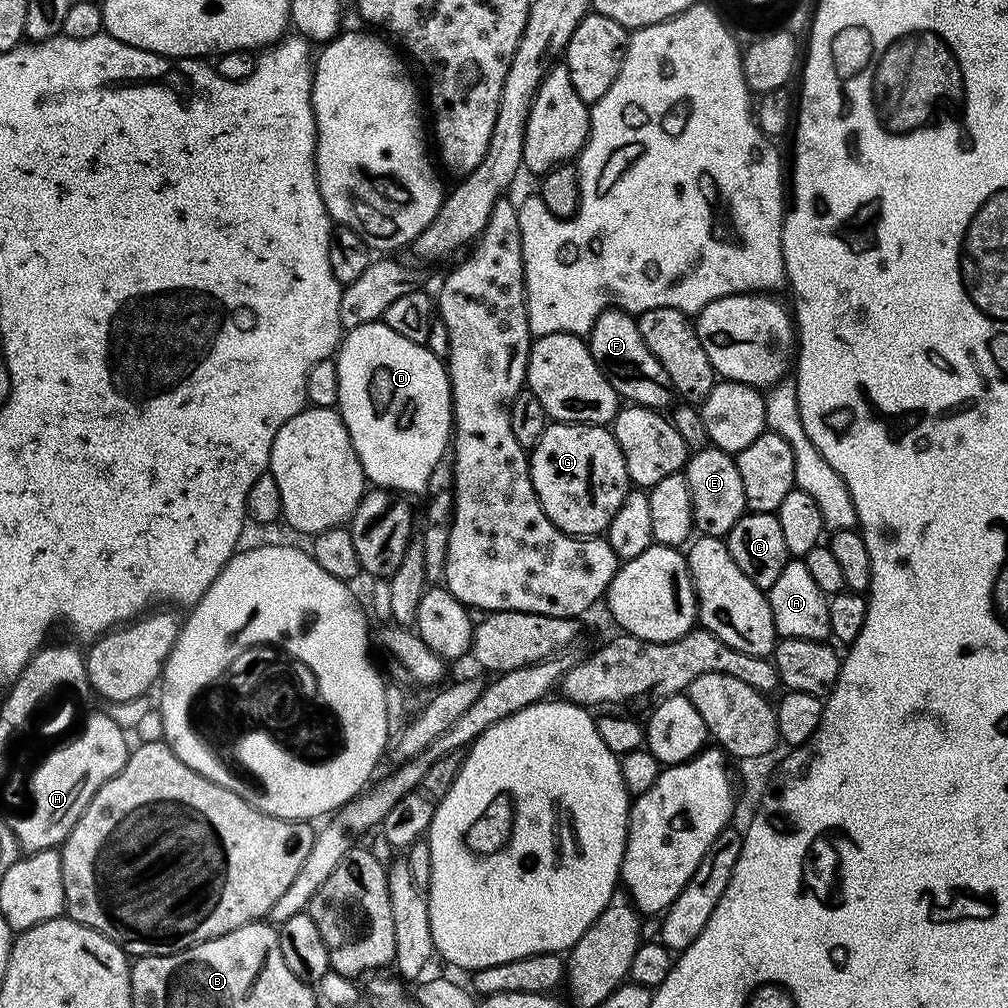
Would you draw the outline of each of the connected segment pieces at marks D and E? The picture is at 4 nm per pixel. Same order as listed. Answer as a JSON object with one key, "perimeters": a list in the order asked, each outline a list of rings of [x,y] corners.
{"perimeters":[[[[383,322],[358,326],[347,329],[346,335],[341,339],[338,351],[334,356],[338,366],[338,411],[344,419],[346,430],[350,434],[350,442],[358,454],[358,462],[362,462],[362,470],[369,481],[372,480],[380,488],[393,488],[396,492],[420,492],[427,493],[430,474],[441,467],[444,451],[449,451],[450,441],[454,436],[454,421],[452,419],[452,384],[448,380],[448,370],[445,361],[435,356],[425,345],[418,342],[410,342],[410,338],[402,338],[395,330],[390,330]]],[[[707,446],[691,453],[686,461],[686,475],[692,499],[692,523],[695,531],[701,536],[727,537],[728,531],[739,522],[746,512],[746,494],[742,490],[742,474],[738,474],[738,466],[733,453],[723,452],[718,447]]]]}

